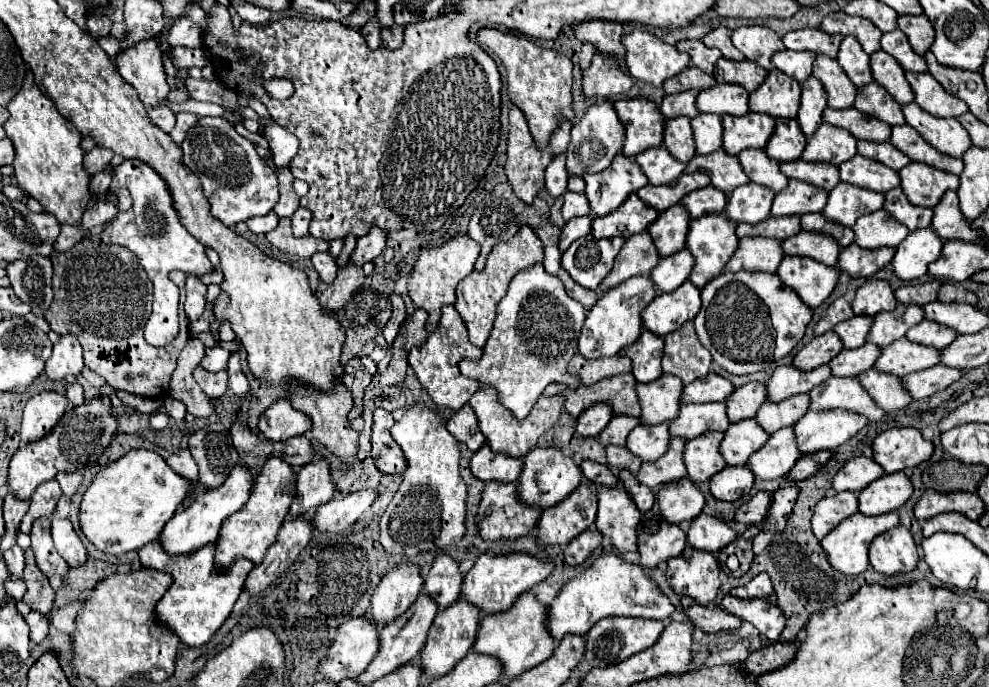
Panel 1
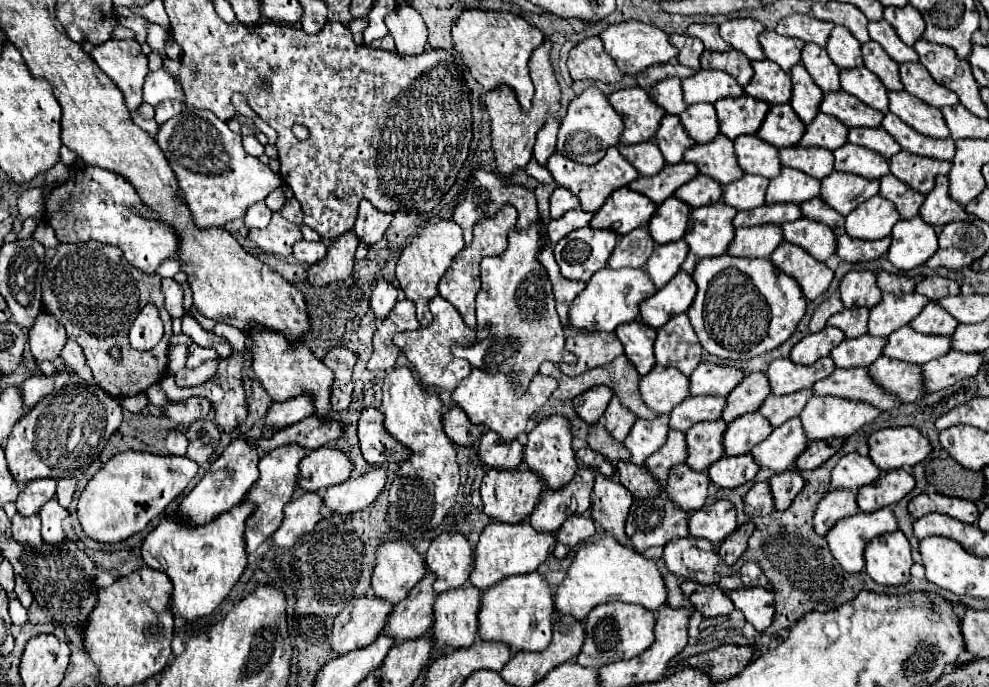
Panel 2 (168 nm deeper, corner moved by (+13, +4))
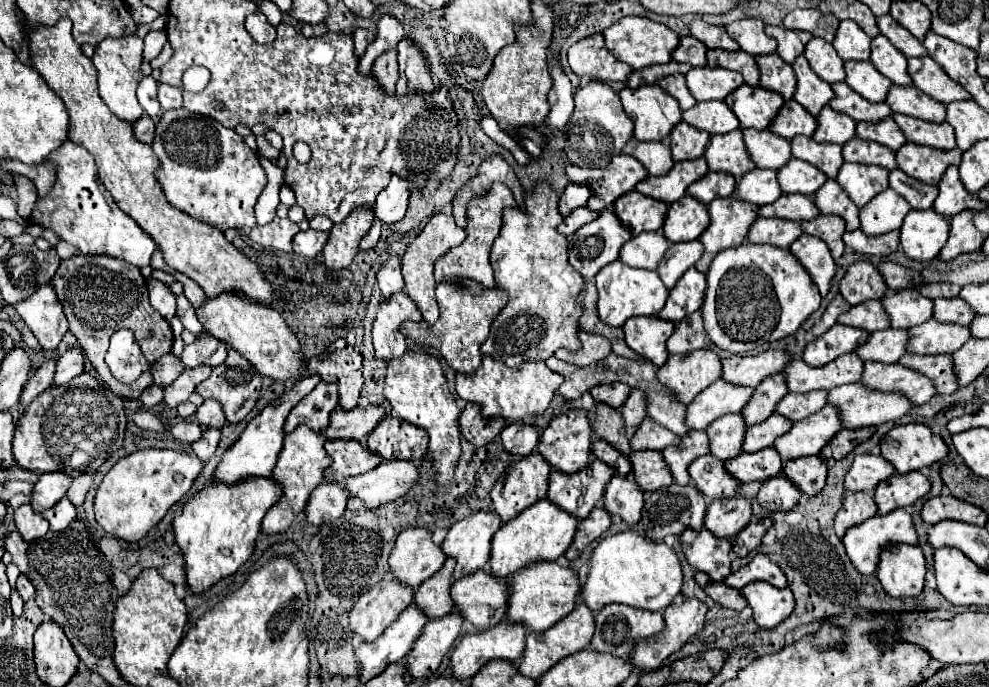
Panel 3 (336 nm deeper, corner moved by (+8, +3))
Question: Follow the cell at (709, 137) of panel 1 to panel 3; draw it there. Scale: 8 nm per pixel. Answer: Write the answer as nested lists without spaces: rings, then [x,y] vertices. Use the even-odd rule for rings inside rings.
[[[698,102],[694,108],[682,112],[682,120],[708,134],[726,134],[738,128],[738,118],[726,102]]]

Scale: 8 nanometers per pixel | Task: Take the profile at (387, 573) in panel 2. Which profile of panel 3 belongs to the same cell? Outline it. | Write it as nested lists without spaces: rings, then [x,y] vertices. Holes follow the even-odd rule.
[[[408,528],[396,538],[388,564],[394,580],[416,590],[426,578],[442,568],[444,560],[444,552],[440,546],[432,544],[428,530]]]

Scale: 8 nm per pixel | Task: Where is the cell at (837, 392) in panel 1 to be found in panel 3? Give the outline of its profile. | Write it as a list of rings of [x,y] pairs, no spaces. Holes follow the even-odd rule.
[[[866,362],[860,384],[878,392],[900,392],[914,406],[928,402],[936,394],[926,376],[910,368],[902,368],[902,364]]]

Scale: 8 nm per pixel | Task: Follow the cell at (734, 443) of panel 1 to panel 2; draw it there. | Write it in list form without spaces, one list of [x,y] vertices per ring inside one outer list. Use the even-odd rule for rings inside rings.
[[[749,413],[743,415],[741,419],[735,419],[729,423],[727,433],[725,433],[725,455],[745,455],[751,453],[751,449],[767,439],[771,435],[773,427],[771,423],[759,415],[759,413]]]

